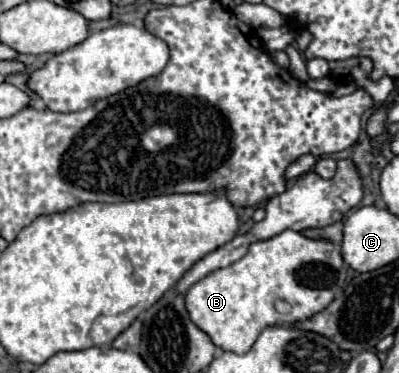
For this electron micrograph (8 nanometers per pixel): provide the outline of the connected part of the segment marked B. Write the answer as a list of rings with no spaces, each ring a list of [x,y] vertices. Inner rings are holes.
[[[285,230],[273,238],[253,242],[249,246],[249,252],[241,260],[233,262],[227,268],[215,270],[197,284],[193,284],[185,294],[185,308],[193,324],[197,324],[197,328],[201,328],[217,348],[245,354],[263,328],[271,324],[291,326],[293,322],[303,322],[309,316],[325,310],[343,290],[345,278],[347,266],[341,258],[339,248],[335,248],[327,240],[311,240],[295,230]]]

